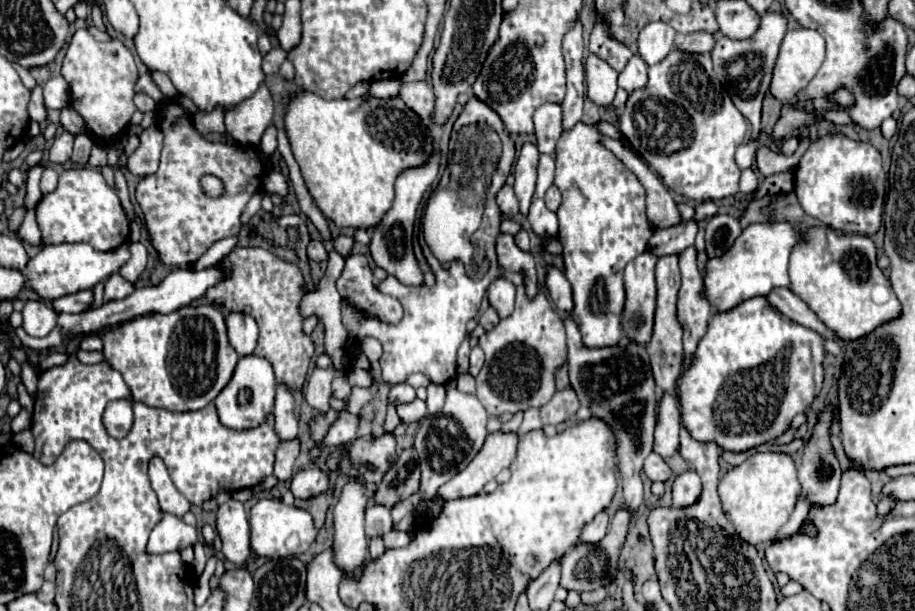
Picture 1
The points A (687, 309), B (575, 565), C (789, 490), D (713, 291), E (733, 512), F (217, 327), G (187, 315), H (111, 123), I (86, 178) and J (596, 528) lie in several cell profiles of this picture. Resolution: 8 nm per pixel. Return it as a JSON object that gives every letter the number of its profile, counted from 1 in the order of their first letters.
{"A":1,"B":2,"C":3,"D":4,"E":3,"F":5,"G":5,"H":6,"I":7,"J":8}

